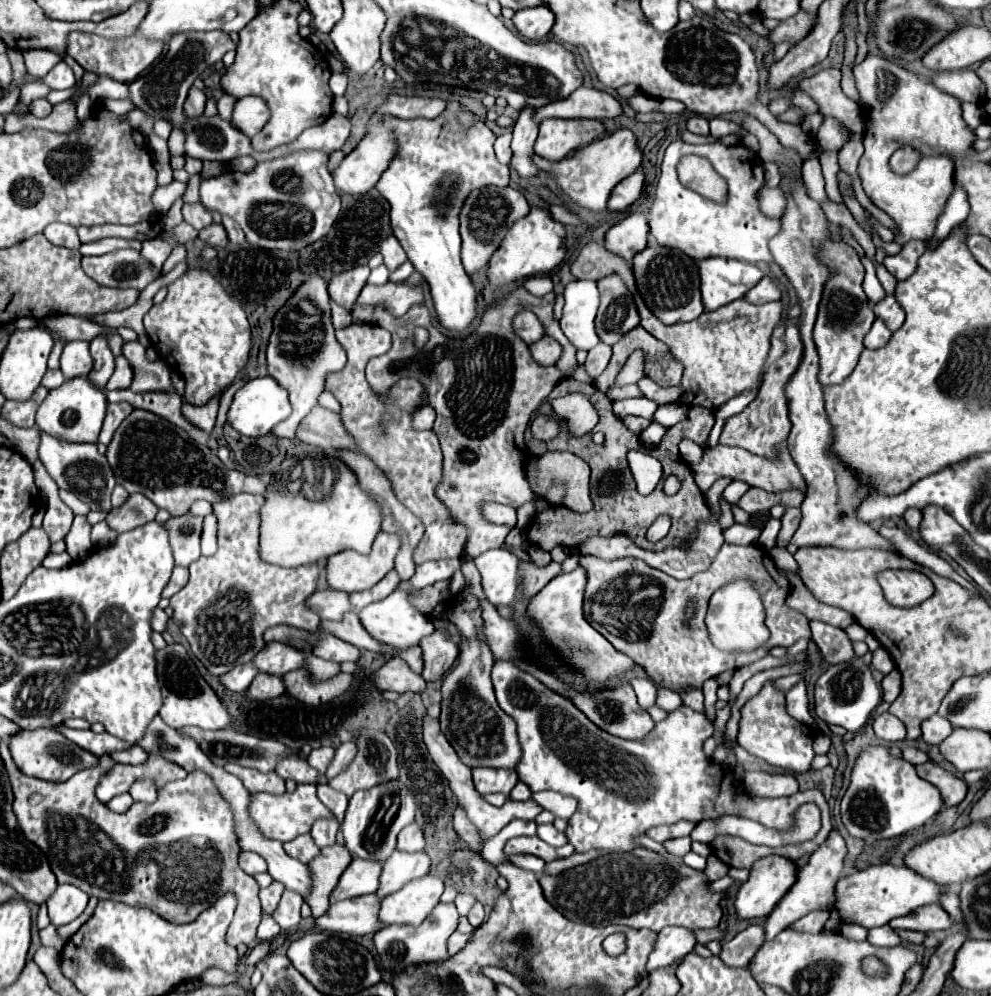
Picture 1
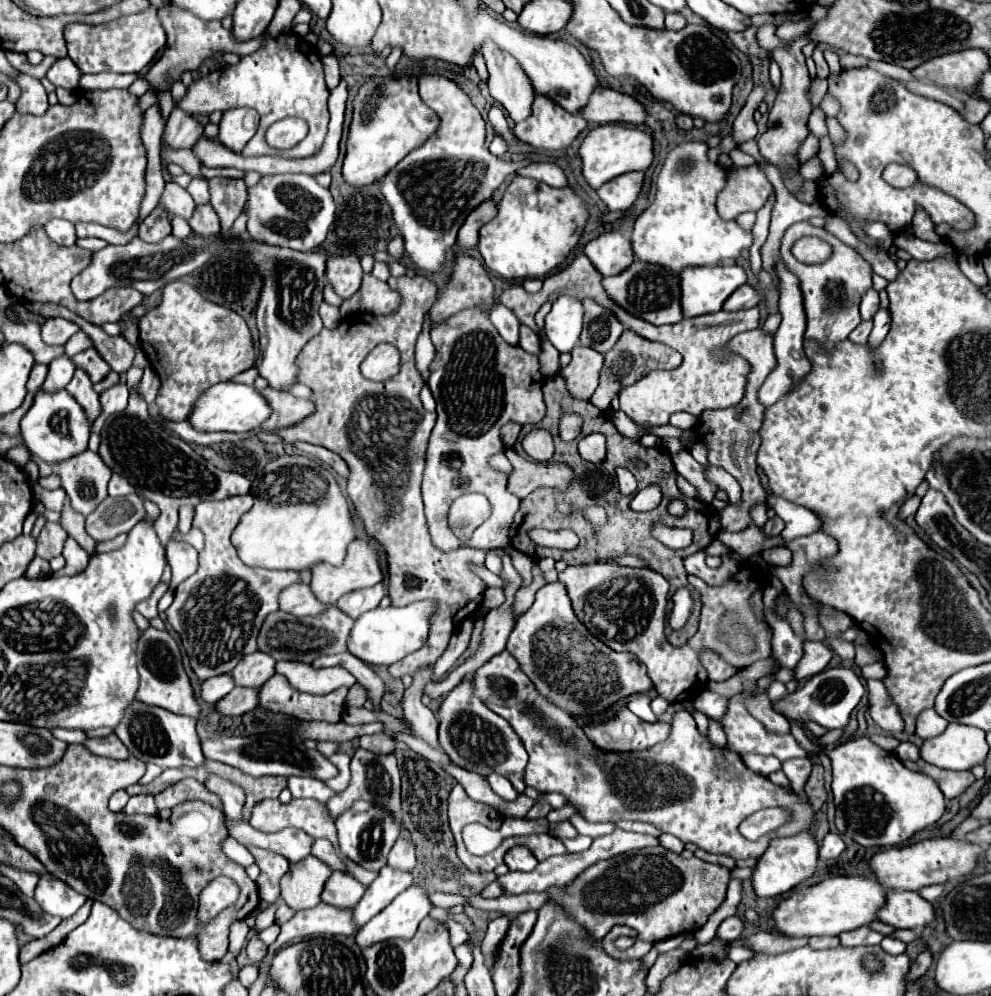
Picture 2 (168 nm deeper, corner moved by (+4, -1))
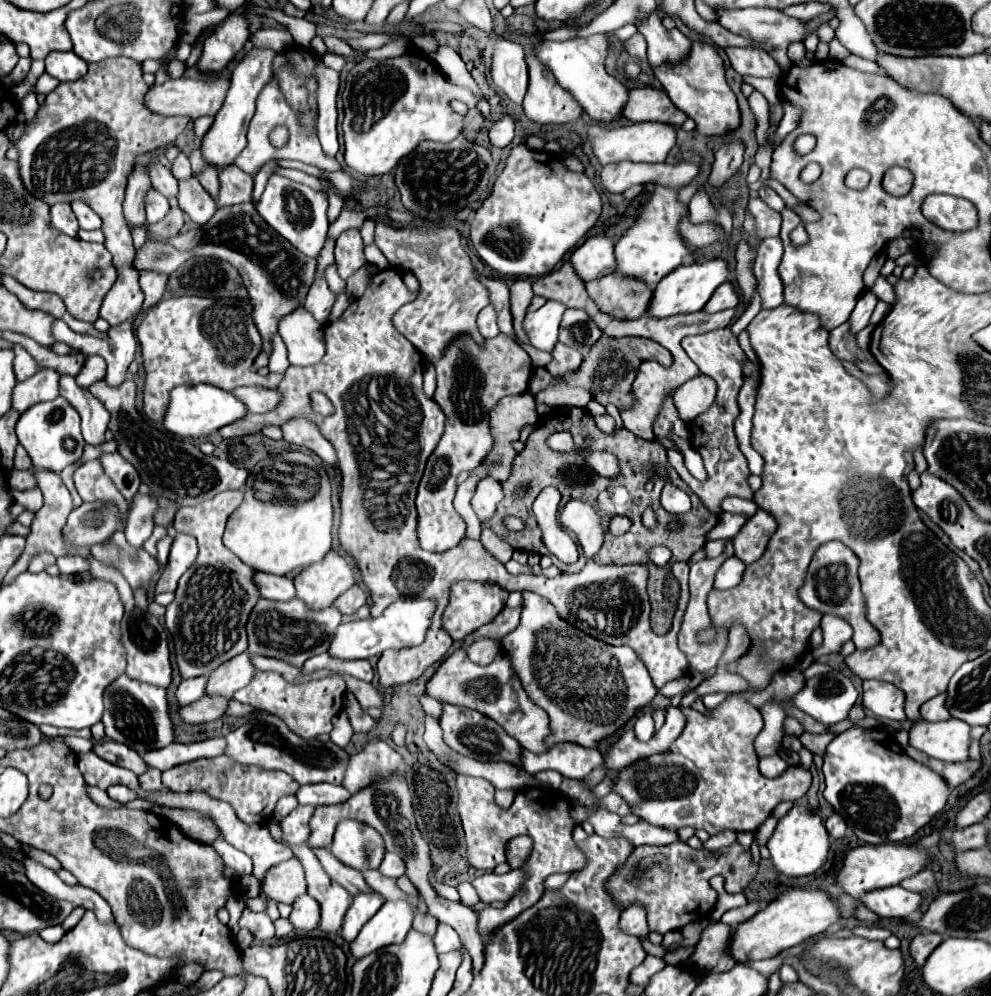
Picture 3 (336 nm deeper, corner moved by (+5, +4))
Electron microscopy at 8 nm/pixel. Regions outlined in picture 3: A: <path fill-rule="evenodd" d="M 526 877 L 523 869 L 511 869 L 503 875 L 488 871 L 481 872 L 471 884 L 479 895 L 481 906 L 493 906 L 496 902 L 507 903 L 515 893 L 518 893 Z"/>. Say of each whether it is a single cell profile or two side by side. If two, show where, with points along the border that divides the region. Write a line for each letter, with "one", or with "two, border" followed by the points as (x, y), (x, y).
A: one

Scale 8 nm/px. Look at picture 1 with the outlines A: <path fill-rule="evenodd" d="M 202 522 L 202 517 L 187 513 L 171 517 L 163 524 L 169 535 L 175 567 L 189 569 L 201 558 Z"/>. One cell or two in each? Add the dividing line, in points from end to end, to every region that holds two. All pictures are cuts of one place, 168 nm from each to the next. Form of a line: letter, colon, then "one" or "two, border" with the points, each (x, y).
A: one

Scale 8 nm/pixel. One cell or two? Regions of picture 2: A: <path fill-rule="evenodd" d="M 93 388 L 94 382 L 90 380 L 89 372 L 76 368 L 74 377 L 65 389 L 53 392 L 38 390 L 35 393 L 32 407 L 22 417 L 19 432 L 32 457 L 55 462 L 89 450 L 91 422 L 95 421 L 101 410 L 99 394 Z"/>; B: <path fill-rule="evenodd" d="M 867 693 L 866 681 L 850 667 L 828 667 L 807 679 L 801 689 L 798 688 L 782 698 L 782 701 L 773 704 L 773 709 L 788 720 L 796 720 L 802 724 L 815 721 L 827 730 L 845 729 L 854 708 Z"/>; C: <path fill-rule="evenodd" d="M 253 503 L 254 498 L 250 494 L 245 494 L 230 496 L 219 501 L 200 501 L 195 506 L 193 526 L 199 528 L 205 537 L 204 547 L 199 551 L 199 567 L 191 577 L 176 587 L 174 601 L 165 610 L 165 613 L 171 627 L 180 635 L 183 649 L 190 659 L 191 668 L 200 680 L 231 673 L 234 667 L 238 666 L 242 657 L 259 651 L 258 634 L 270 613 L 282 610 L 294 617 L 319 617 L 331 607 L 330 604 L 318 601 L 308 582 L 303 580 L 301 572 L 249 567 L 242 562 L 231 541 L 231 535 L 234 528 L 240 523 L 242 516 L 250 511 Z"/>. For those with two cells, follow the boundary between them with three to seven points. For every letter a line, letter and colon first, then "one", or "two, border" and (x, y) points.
A: two, border (65, 389), (84, 409), (90, 422)
B: one
C: two, border (303, 580), (286, 586), (278, 594), (279, 609)

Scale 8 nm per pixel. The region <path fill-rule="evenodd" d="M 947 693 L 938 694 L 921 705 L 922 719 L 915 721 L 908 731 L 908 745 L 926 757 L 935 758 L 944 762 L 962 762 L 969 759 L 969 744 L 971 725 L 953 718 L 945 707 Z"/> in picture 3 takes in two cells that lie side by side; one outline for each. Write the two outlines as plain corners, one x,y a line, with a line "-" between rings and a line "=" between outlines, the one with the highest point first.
947,693
938,694
921,705
920,716
922,720
927,722
939,722
950,720
952,718
950,712
945,707
=
951,718
939,722
918,720
908,731
908,745
926,757
944,762
962,762
969,759
971,725

